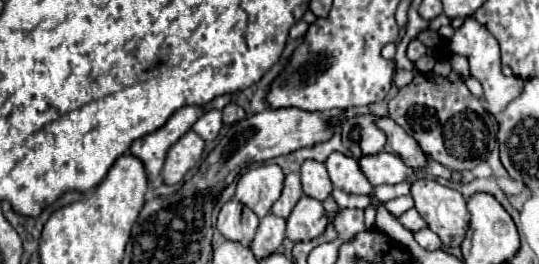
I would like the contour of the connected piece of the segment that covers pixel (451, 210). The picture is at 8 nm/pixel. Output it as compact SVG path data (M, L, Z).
M417 180L411 184L415 210L423 216L429 230L449 248L459 248L469 228L465 198L435 180Z

